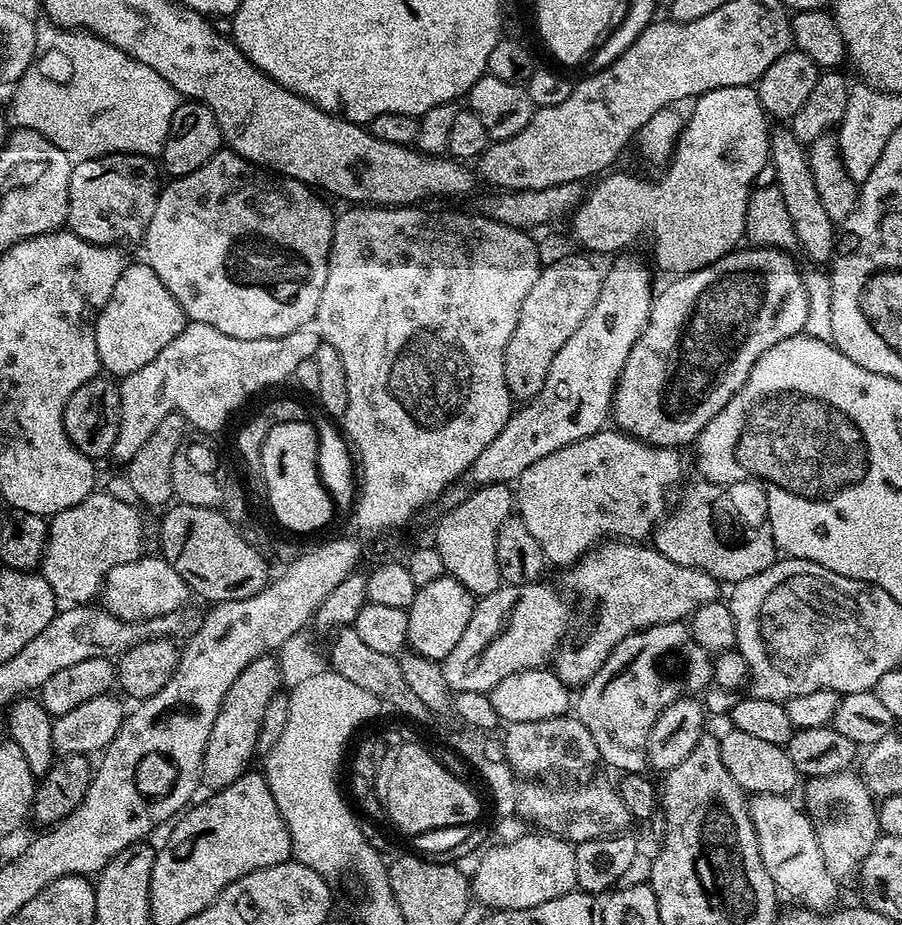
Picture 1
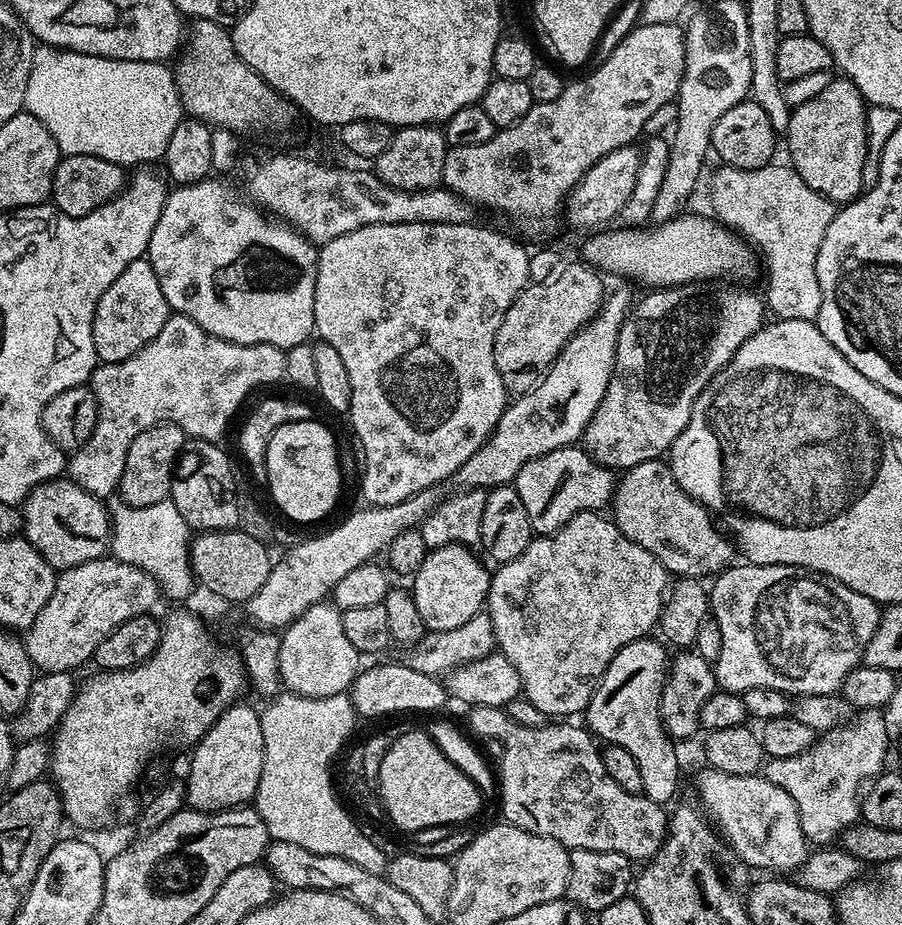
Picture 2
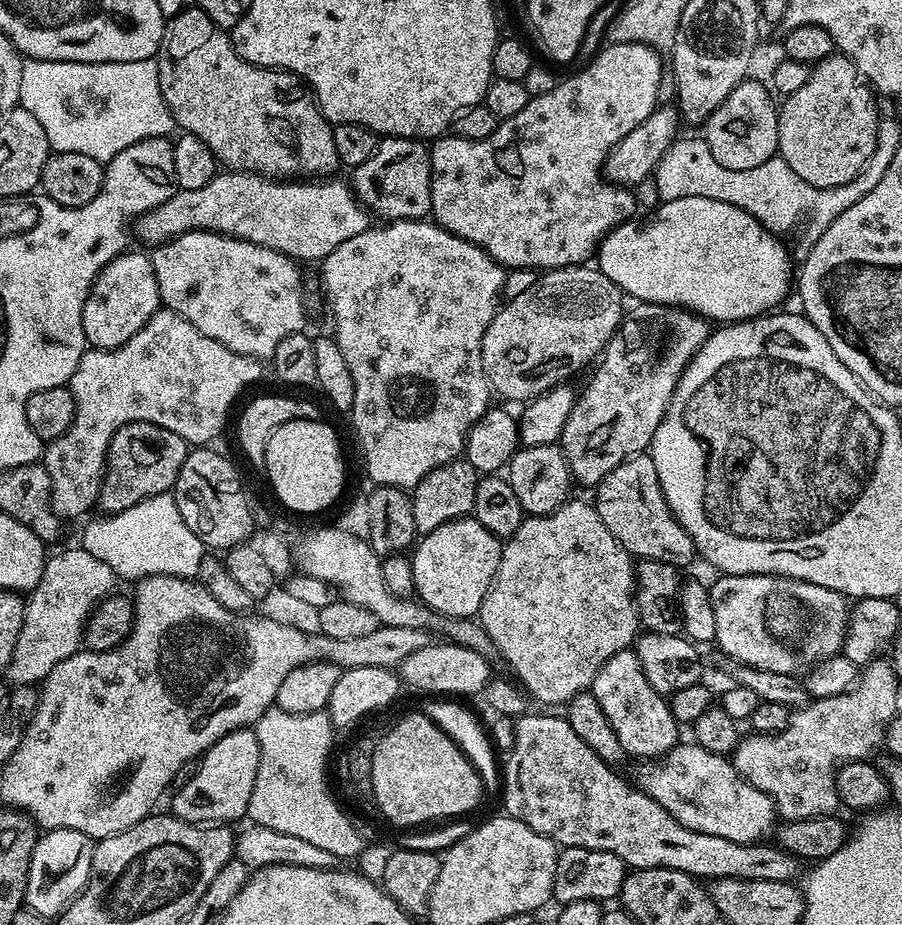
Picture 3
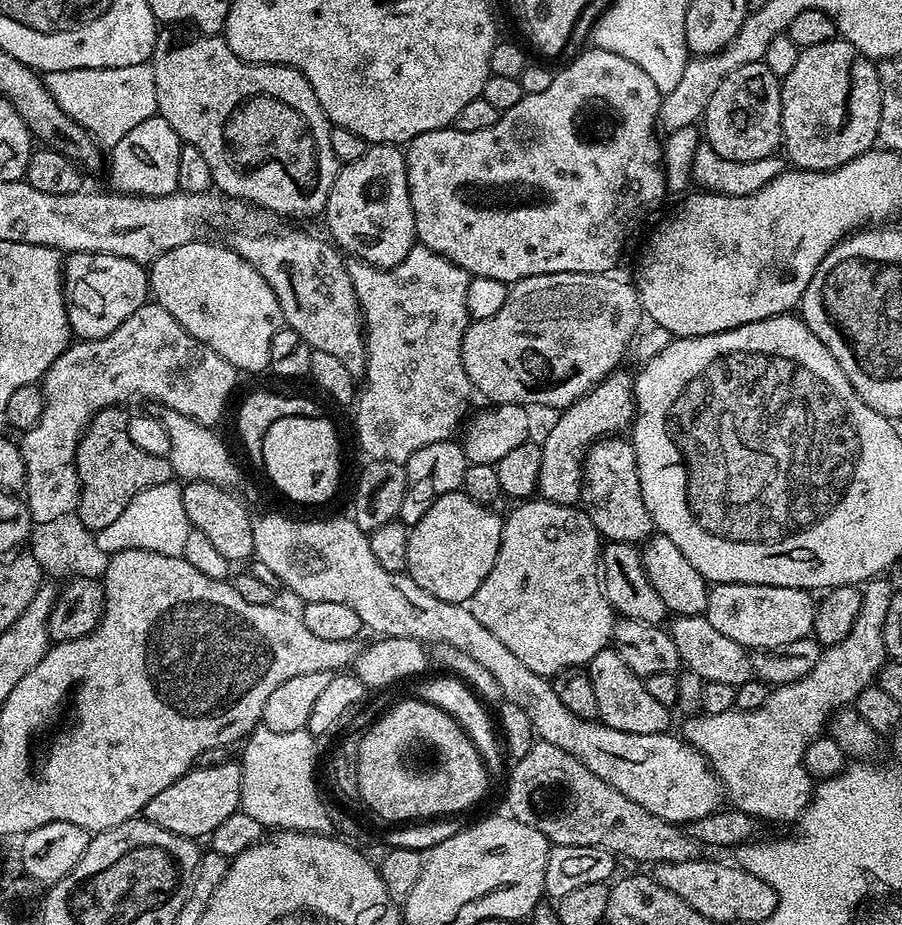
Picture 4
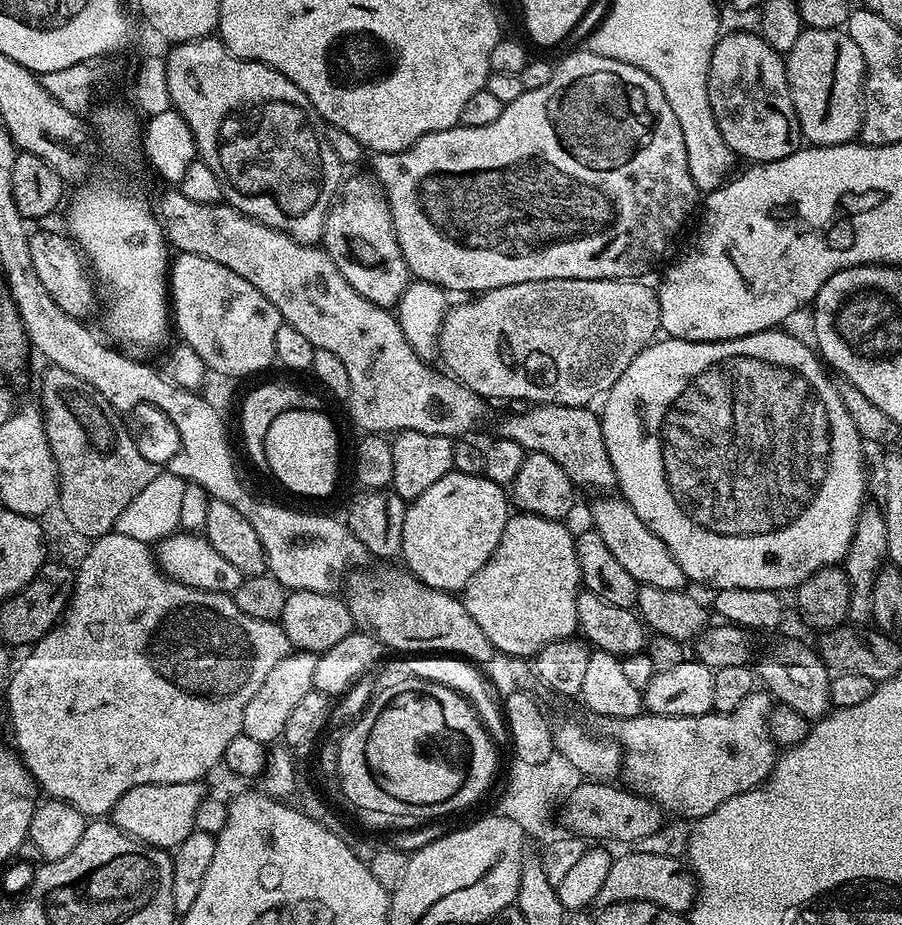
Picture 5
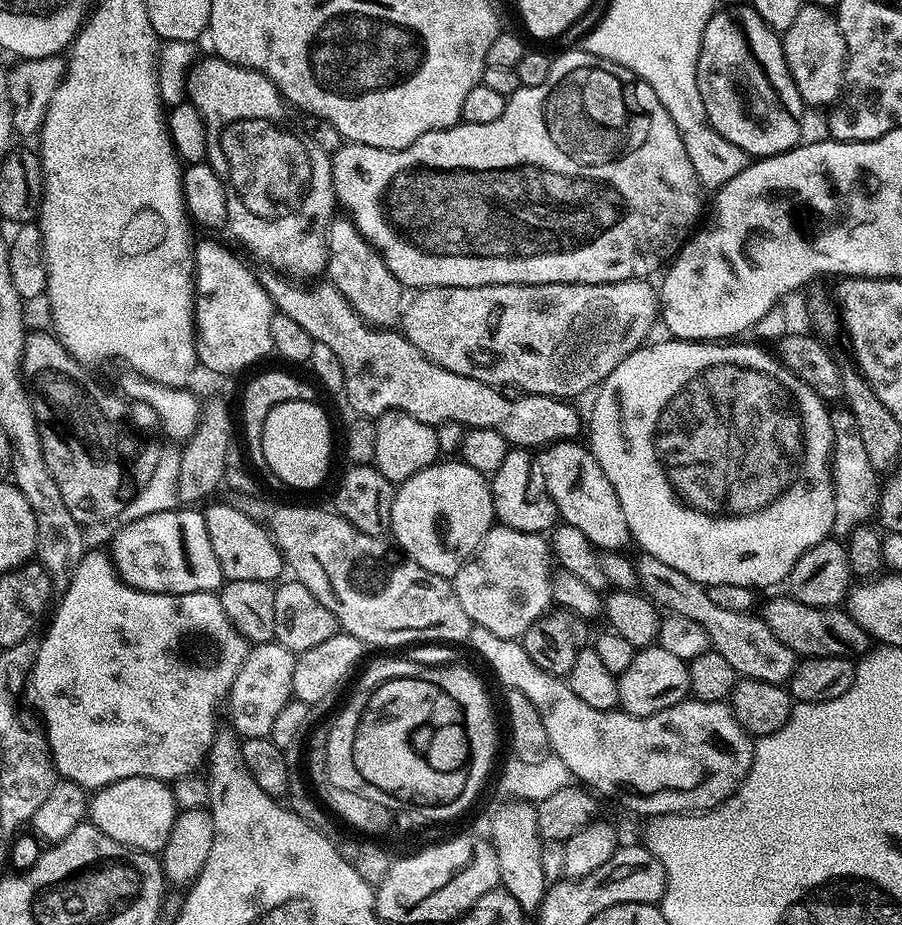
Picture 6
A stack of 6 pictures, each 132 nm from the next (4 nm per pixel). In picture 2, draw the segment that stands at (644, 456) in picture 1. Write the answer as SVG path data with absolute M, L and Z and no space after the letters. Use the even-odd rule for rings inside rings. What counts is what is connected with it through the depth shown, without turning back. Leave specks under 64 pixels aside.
M569 446L550 450L550 454L542 454L526 462L526 466L518 470L514 487L526 506L533 533L549 536L566 526L574 514L607 509L612 503L617 483L613 469L598 463L583 447Z

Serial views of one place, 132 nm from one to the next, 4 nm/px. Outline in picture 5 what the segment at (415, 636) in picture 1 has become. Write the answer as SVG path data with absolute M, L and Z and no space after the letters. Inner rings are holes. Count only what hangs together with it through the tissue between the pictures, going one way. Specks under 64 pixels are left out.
M455 470L450 471L442 478L438 478L434 486L422 490L422 494L418 494L418 498L405 507L400 547L403 567L434 590L453 594L463 593L470 578L474 578L474 574L478 574L478 570L482 570L482 566L486 566L486 562L494 554L502 538L502 530L506 530L509 515L510 496L501 485L483 474L471 476Z

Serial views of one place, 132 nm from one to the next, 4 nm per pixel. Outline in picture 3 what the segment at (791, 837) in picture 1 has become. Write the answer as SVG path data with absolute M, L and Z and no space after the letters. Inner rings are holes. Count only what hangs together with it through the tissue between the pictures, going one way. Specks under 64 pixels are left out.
M695 742L684 743L677 743L655 762L641 763L639 787L690 830L718 834L718 838L730 838L730 842L739 844L754 844L771 837L778 820L771 798L742 779L728 756L710 754Z

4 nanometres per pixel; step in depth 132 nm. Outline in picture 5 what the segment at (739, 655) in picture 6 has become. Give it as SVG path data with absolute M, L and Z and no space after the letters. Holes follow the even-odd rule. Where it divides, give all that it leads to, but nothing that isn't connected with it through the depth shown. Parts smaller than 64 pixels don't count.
M788 640L769 660L755 665L754 671L769 696L779 703L790 706L790 710L798 710L798 714L805 716L809 722L815 722L821 716L828 715L830 669L821 660L820 653L815 647L807 648L796 640Z

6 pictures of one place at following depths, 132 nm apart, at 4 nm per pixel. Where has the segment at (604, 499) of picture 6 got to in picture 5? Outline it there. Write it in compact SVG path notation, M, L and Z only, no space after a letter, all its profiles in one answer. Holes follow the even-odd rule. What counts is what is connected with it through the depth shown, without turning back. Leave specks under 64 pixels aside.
M596 498L592 504L592 524L591 527L610 546L610 554L618 558L618 563L626 569L626 574L634 578L637 585L658 586L658 590L681 590L685 587L686 577L682 566L674 562L670 550L666 550L666 544L658 538L634 514L634 510L624 501L623 498L616 500L604 500L608 498Z

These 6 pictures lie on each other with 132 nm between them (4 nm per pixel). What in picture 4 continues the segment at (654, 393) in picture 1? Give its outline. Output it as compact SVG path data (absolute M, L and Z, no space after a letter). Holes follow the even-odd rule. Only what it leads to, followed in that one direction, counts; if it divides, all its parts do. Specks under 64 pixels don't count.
M624 371L613 372L597 388L591 388L586 403L569 404L557 415L560 417L553 422L548 437L540 444L542 466L538 470L538 492L543 499L554 504L575 505L580 500L584 485L584 453L590 441L623 433L620 431L629 427L630 405L634 400L634 376L631 371Z

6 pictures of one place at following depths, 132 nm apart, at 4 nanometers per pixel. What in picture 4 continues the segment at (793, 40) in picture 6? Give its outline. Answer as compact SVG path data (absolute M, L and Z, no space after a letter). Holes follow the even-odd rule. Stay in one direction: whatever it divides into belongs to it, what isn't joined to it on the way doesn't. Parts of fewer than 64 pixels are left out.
M837 38L800 49L794 70L782 78L783 151L797 169L828 172L863 152L873 151L880 138L880 73L849 40Z

